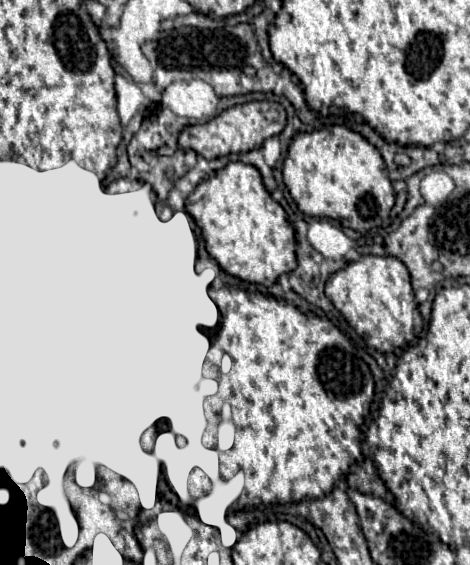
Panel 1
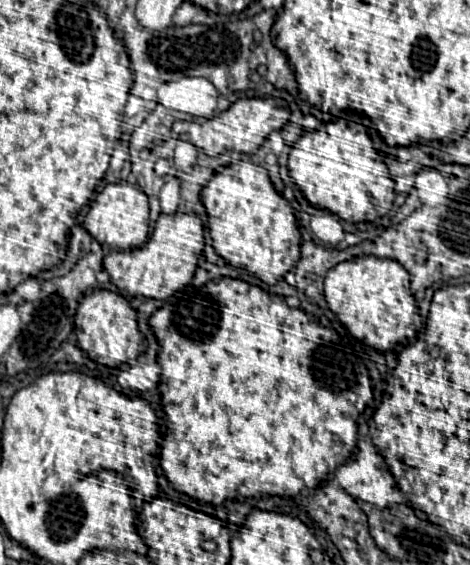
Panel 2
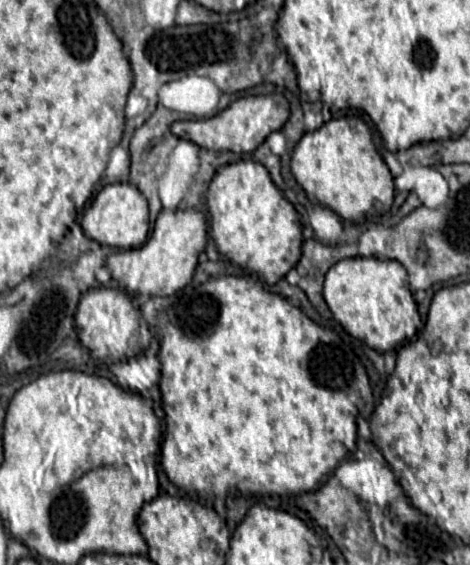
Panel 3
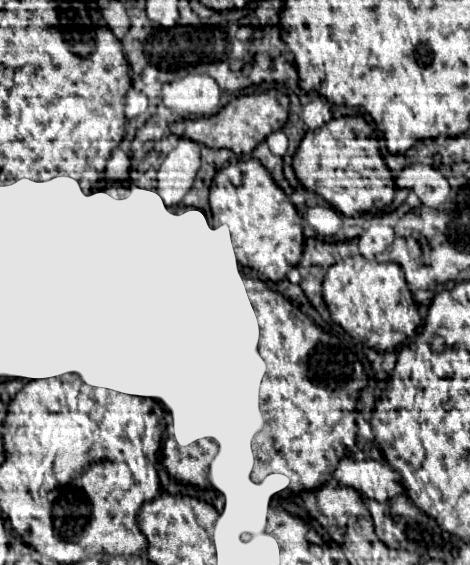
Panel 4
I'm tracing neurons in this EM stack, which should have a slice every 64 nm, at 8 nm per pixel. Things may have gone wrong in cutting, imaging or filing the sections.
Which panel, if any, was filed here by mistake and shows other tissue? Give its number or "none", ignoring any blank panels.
none

